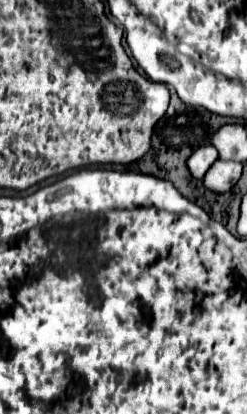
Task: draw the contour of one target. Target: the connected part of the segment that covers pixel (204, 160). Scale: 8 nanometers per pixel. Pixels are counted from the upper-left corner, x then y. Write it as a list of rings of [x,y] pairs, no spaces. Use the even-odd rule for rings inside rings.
[[[204,145],[204,147],[196,149],[188,159],[188,169],[190,169],[192,177],[202,179],[216,159],[218,159],[218,151],[212,145]]]

